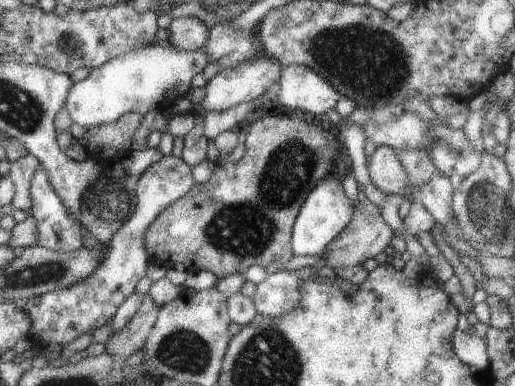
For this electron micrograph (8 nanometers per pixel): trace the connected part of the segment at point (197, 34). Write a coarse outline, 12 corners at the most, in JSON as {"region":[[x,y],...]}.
{"region":[[196,16],[174,18],[170,45],[200,50],[210,31]]}

